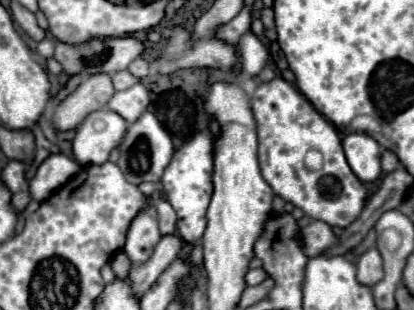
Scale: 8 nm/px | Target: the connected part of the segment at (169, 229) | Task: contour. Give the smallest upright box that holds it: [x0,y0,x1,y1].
[156,199,176,235]

